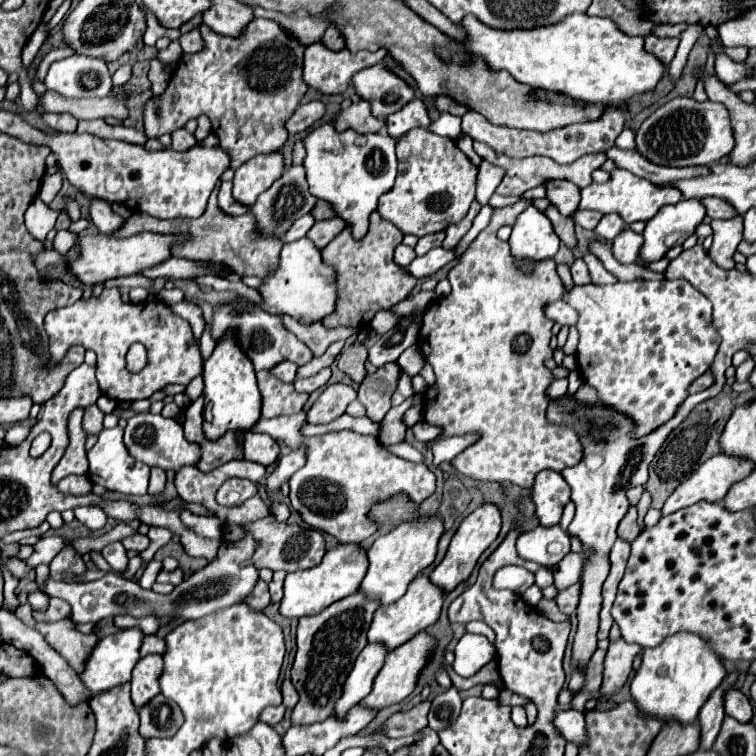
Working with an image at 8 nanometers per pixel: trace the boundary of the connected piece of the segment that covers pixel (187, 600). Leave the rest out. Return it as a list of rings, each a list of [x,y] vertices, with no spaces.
[[[248,533],[240,541],[234,541],[228,545],[228,541],[222,541],[218,547],[218,555],[204,567],[194,571],[192,575],[184,577],[180,585],[174,587],[172,593],[162,595],[152,589],[142,589],[136,581],[124,579],[120,575],[108,570],[108,575],[90,581],[90,583],[60,583],[48,579],[46,583],[46,593],[50,597],[60,597],[70,603],[72,607],[72,621],[78,623],[98,623],[104,617],[116,617],[116,615],[132,615],[132,617],[172,617],[176,621],[190,621],[190,619],[200,619],[206,615],[212,615],[220,609],[228,609],[236,603],[242,603],[252,589],[256,587],[260,575],[254,565],[244,565],[256,551],[258,541]]]

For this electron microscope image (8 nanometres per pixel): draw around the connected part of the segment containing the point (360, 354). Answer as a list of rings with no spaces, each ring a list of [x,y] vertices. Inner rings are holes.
[[[352,345],[352,347],[348,347],[348,349],[344,349],[340,353],[338,369],[344,371],[344,373],[348,373],[352,377],[352,381],[360,383],[364,379],[364,375],[366,375],[366,369],[364,369],[366,359],[368,359],[368,353],[366,353],[364,345],[360,345],[360,347]]]

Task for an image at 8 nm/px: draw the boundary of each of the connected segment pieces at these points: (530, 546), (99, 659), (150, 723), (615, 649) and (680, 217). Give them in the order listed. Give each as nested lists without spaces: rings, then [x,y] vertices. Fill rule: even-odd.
[[[538,525],[532,531],[524,531],[518,535],[516,551],[526,561],[534,561],[544,567],[554,567],[570,551],[570,537],[558,525]]]
[[[132,627],[132,629],[122,629],[114,635],[108,635],[104,639],[100,639],[92,651],[90,651],[90,657],[86,659],[84,663],[84,671],[80,673],[80,681],[84,683],[84,687],[92,693],[102,693],[102,691],[108,691],[116,685],[122,685],[126,681],[130,681],[130,673],[132,673],[132,667],[136,665],[136,661],[140,659],[140,637],[144,633],[138,629],[138,627]]]
[[[158,693],[146,705],[142,705],[138,713],[142,737],[172,737],[184,723],[180,707],[162,693]]]
[[[624,639],[610,641],[606,661],[604,661],[604,679],[600,687],[602,699],[610,699],[622,689],[622,685],[626,683],[632,671],[632,661],[640,651],[642,651],[640,645],[626,643]]]
[[[684,199],[676,205],[666,205],[660,209],[660,213],[646,223],[638,261],[648,265],[656,259],[662,259],[668,249],[682,245],[696,231],[704,215],[706,209],[698,199]]]

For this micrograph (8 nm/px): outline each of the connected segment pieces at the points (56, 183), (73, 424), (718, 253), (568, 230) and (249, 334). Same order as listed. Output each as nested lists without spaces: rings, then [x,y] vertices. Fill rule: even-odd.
[[[54,173],[54,175],[46,175],[44,181],[40,183],[40,191],[38,191],[38,197],[44,201],[44,203],[50,203],[56,193],[60,191],[62,187],[62,175],[60,173]]]
[[[76,407],[70,417],[68,417],[68,449],[64,453],[64,457],[60,459],[60,463],[54,467],[52,471],[52,485],[58,485],[60,479],[68,477],[68,475],[86,475],[88,473],[88,459],[86,459],[86,451],[84,451],[84,431],[82,431],[82,407]]]
[[[736,215],[732,219],[714,219],[710,225],[714,229],[714,243],[708,251],[710,257],[722,269],[734,269],[736,263],[732,255],[742,241],[742,215]]]
[[[550,207],[546,209],[548,213],[548,219],[552,221],[554,225],[554,231],[556,235],[560,237],[560,241],[568,247],[568,249],[574,249],[578,245],[578,239],[576,239],[576,233],[574,233],[574,221],[570,217],[564,217],[556,207]]]
[[[224,305],[214,309],[214,327],[212,327],[212,335],[218,341],[226,329],[234,327],[238,331],[238,339],[242,349],[248,353],[248,357],[254,363],[254,369],[268,369],[280,361],[294,361],[296,365],[306,365],[312,361],[312,351],[308,349],[308,345],[304,345],[300,339],[294,337],[294,333],[288,333],[288,329],[284,329],[282,321],[276,315],[270,315],[258,307],[248,307],[240,317],[232,315],[232,307]]]

